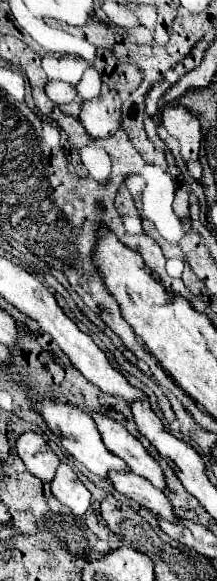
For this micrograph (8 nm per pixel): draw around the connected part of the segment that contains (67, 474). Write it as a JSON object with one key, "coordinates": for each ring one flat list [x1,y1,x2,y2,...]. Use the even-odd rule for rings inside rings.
{"coordinates":[[61,464,57,468,55,478,51,480,51,492,61,504,71,508,75,516,83,516,91,506,91,492,83,486,83,482,67,464]]}

